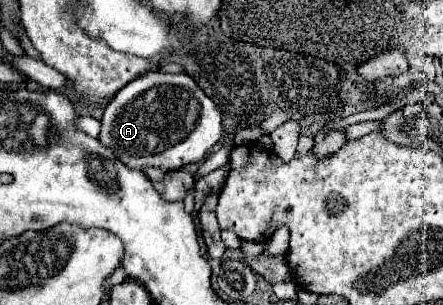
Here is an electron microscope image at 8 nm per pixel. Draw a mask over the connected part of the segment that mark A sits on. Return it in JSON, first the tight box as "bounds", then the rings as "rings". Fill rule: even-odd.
{"bounds":[99,71,223,171],"rings":[[[161,71],[145,73],[125,85],[121,93],[113,97],[113,101],[105,107],[103,119],[101,119],[101,135],[99,141],[113,149],[115,155],[119,155],[119,161],[125,163],[129,169],[161,169],[161,171],[177,171],[183,165],[201,161],[209,149],[221,139],[223,125],[221,125],[221,113],[217,105],[197,87],[197,83],[189,75],[169,75]]]}

